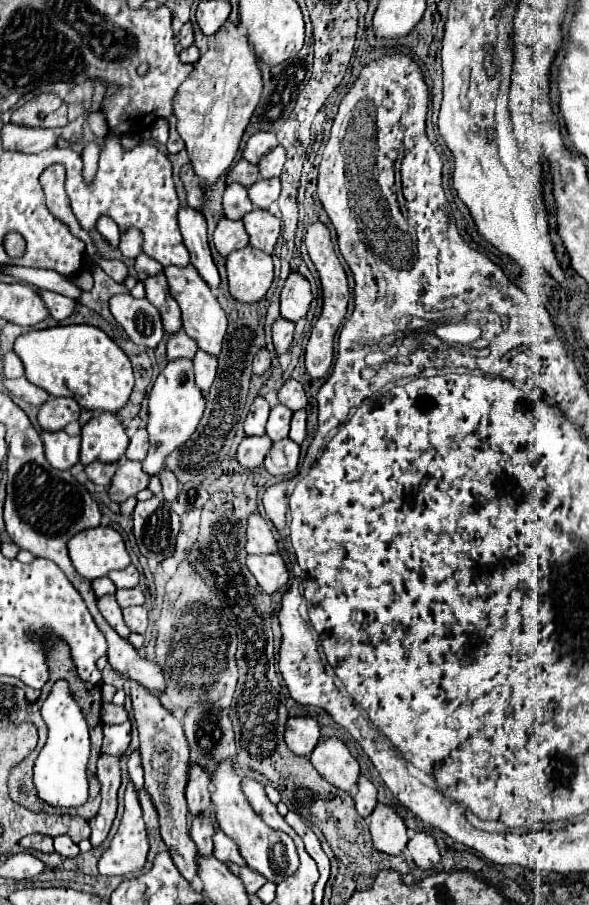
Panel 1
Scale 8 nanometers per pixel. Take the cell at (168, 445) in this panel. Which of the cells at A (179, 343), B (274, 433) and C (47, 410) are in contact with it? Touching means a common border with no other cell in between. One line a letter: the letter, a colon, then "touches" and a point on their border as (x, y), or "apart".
A: touches (180, 358)
B: apart
C: apart

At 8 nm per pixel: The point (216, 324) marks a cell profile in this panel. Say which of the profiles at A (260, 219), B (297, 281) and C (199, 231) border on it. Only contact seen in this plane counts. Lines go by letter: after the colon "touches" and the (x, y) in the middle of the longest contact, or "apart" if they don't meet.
A: apart
B: apart
C: touches (201, 276)

